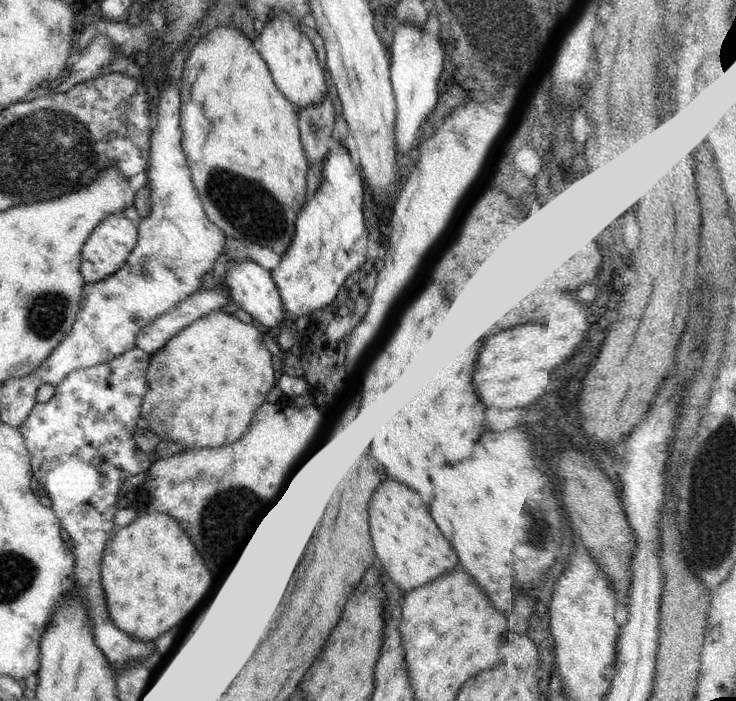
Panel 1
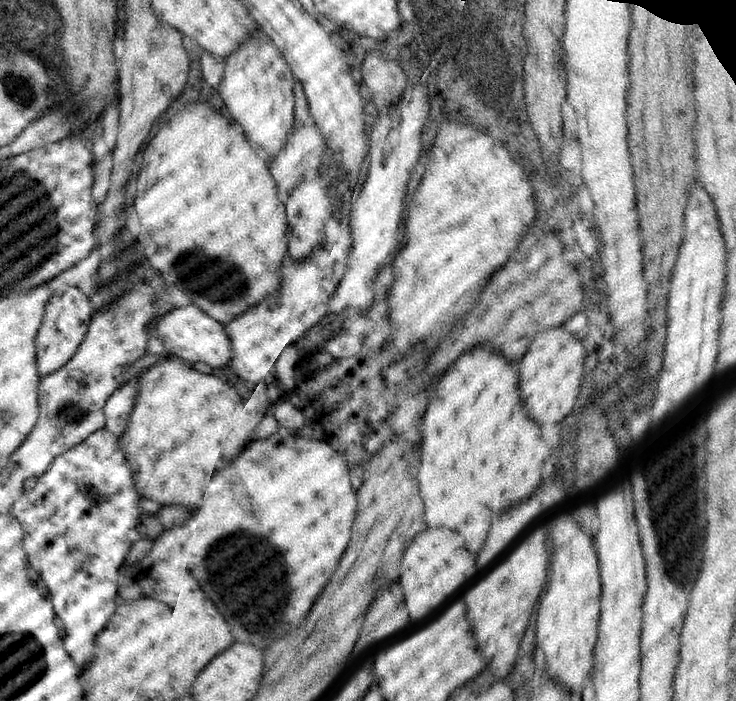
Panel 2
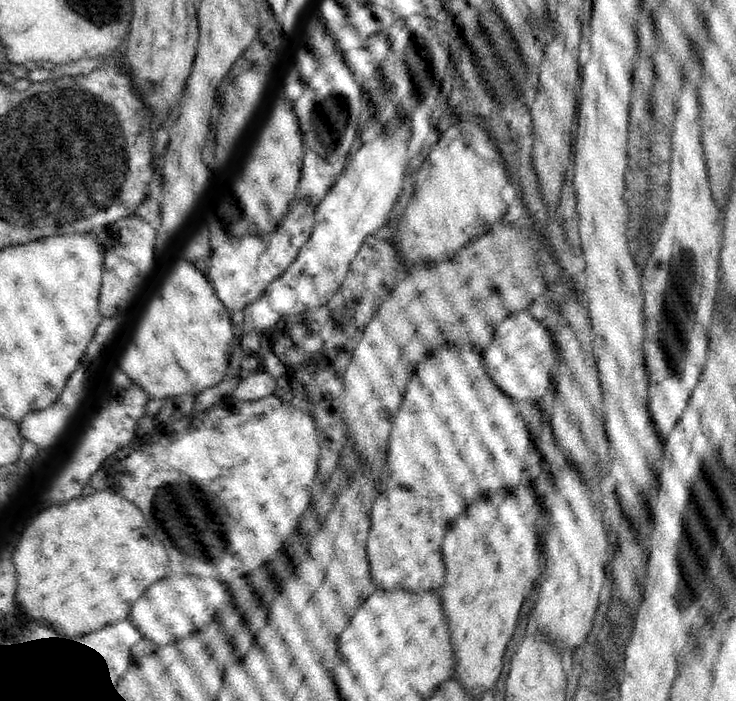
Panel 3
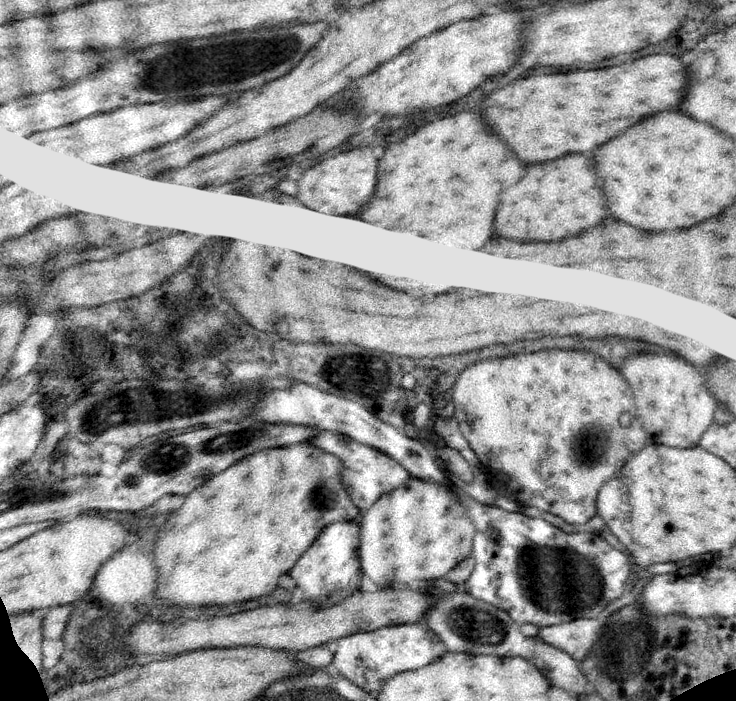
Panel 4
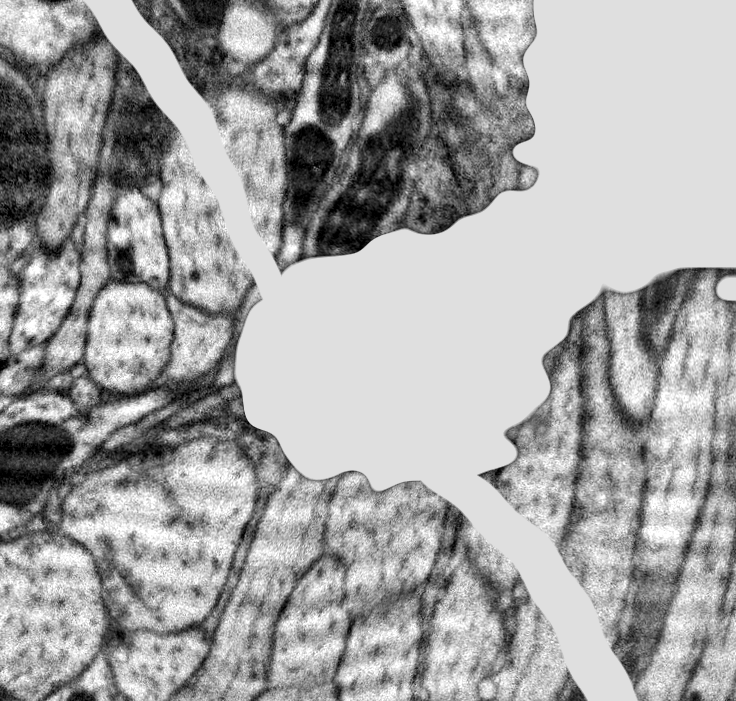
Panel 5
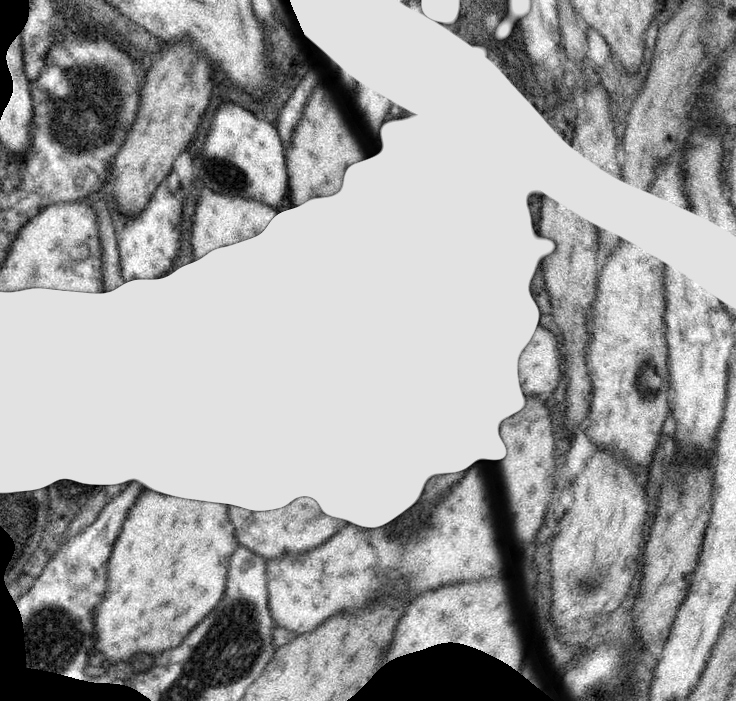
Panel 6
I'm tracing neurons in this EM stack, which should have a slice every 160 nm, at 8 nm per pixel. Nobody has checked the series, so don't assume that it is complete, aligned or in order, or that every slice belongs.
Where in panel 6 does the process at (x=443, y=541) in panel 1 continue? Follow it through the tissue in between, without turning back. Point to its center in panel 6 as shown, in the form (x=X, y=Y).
(x=476, y=532)

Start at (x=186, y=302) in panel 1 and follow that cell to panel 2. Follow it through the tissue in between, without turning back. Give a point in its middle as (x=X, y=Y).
(x=121, y=403)

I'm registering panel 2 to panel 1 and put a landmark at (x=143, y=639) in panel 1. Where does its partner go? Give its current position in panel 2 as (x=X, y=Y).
(x=163, y=682)

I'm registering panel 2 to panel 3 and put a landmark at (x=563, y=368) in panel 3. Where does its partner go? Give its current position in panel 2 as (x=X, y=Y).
(x=578, y=398)

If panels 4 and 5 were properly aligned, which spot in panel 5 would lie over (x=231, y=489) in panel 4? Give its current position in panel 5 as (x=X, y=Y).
(x=264, y=155)

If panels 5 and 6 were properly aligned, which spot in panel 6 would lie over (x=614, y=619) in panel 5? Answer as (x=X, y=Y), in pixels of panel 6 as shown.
(x=696, y=550)

